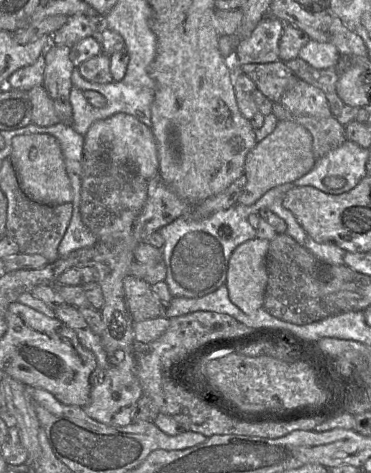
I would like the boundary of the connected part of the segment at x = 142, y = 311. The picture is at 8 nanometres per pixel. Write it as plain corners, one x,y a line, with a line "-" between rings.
132,275
126,276
123,284
125,301
134,323
164,314
166,305
153,293
150,284

